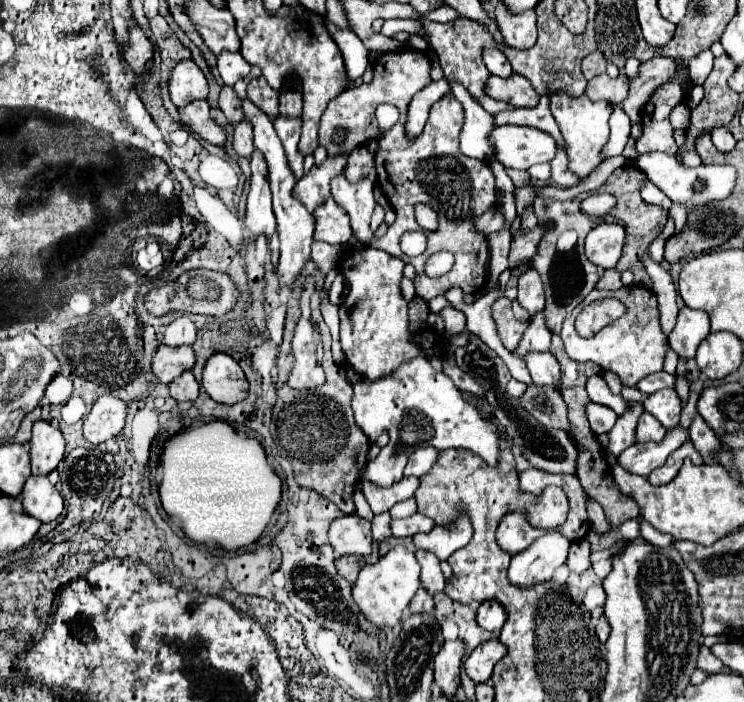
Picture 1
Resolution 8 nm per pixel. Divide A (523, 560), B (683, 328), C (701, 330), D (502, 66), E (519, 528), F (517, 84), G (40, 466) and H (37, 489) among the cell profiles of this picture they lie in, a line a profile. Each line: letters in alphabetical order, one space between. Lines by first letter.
A
B C
D
E
F
G
H

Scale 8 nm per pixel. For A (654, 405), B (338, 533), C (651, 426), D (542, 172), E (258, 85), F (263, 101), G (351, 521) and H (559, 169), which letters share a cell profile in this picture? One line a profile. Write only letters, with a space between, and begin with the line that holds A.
A
B G
C
D
E F
H

